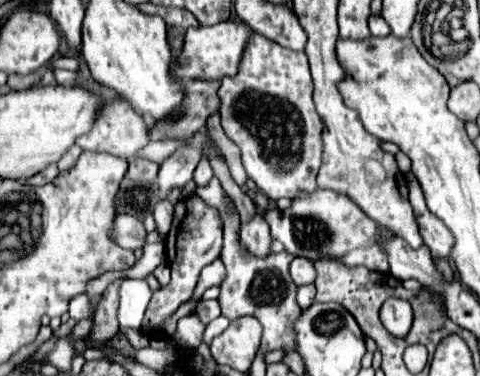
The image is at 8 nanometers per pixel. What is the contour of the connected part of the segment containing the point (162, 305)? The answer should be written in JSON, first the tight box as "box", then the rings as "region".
{"box":[142,195,222,337],"region":[[[198,195],[184,197],[182,201],[178,201],[174,211],[174,225],[170,233],[166,235],[166,259],[172,269],[172,279],[166,287],[158,289],[152,295],[142,321],[142,333],[146,335],[156,333],[160,337],[164,335],[164,329],[162,329],[164,321],[172,317],[176,309],[194,295],[194,287],[198,283],[198,275],[202,267],[212,263],[220,255],[220,251],[222,251],[222,219],[218,211],[214,211],[214,207],[206,207],[206,203],[202,203]]]}

